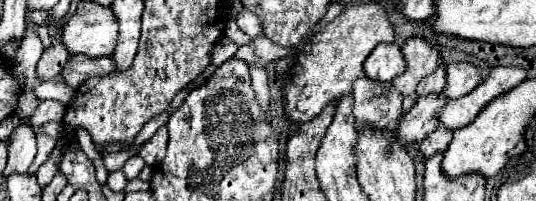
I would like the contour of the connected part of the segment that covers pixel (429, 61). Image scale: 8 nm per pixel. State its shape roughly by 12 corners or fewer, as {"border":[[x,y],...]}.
{"border":[[421,37],[403,45],[407,71],[391,83],[403,95],[403,114],[415,105],[415,87],[441,63]]}

